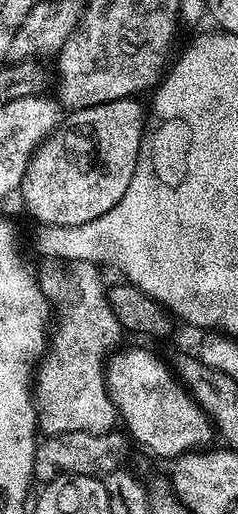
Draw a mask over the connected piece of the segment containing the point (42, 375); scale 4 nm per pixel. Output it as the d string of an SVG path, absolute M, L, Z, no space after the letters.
M71 261L58 277L53 277L49 281L47 297L52 308L57 308L57 330L54 333L52 330L47 352L40 358L41 366L37 369L37 395L35 391L36 424L45 435L64 433L103 435L114 432L116 425L113 424L118 424L119 421L118 411L113 406L109 391L105 387L104 367L107 355L112 354L122 344L120 341L123 330L108 305L107 285L101 282L101 273L97 267L92 261Z

